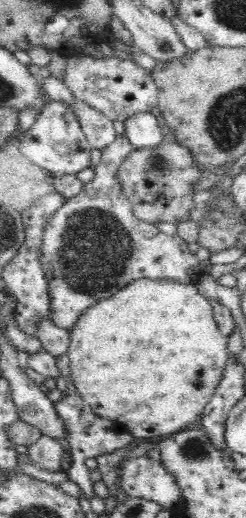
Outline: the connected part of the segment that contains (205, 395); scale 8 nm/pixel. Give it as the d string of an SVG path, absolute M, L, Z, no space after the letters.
M142 278L131 281L127 286L124 286L124 289L115 293L112 297L88 306L88 309L85 309L80 314L78 321L69 334L71 335L70 343L66 353L70 360L70 380L77 387L79 395L91 406L93 413L96 413L96 415L104 419L120 423L127 428L128 432L132 434L132 438L134 438L135 442L150 438L155 440L162 439L163 437L182 432L193 425L197 425L206 405L214 396L216 389L218 389L218 385L220 385L220 381L223 380L229 357L226 348L228 337L220 331L216 323L214 308L212 307L211 301L200 293L200 290L195 284L175 282L168 278Z

